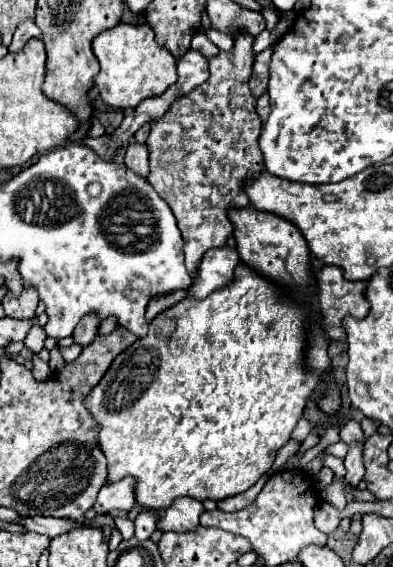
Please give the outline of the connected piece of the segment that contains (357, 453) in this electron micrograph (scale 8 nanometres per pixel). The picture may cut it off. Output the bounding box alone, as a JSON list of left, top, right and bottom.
[345,441,365,487]

